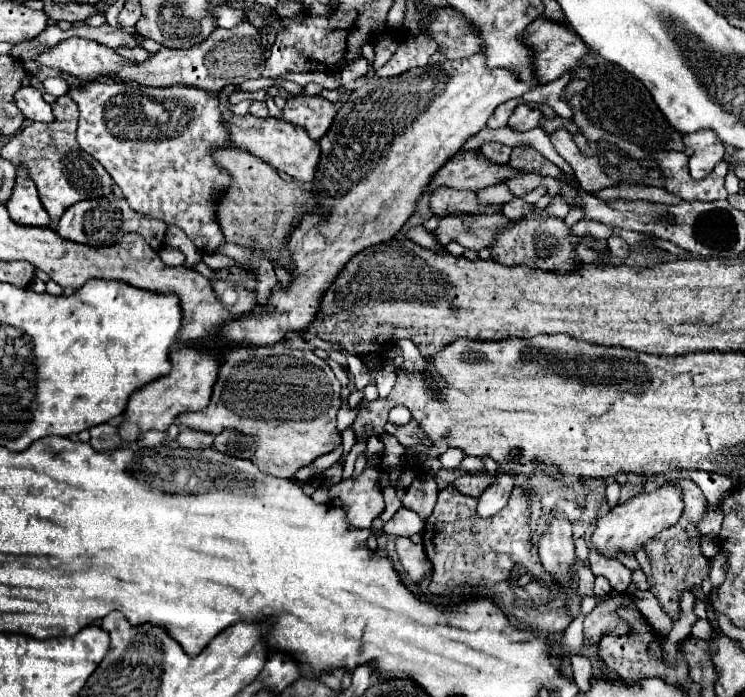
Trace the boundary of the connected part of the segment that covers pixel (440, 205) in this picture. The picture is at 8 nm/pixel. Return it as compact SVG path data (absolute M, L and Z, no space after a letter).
M439 186L431 194L431 210L433 214L455 214L455 212L469 212L469 214L483 214L475 190L455 190L449 186Z

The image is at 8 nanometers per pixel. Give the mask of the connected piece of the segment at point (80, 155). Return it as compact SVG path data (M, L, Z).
M65 94L65 96L59 96L51 104L51 108L55 114L53 122L33 122L31 126L23 128L19 134L11 136L9 142L1 148L1 156L7 160L15 160L15 164L17 162L27 164L29 174L37 184L43 208L47 210L51 222L57 224L61 214L69 206L81 200L99 198L99 194L109 196L113 192L113 180L109 172L95 158L85 154L77 146L77 140L75 140L75 128L77 128L77 116L79 116L77 104Z

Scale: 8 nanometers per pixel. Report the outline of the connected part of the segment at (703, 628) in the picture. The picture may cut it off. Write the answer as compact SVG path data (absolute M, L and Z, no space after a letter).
M699 620L695 626L693 626L693 630L691 630L691 634L693 636L697 636L697 638L713 638L715 636L715 628L713 628L713 624L709 622L709 620Z

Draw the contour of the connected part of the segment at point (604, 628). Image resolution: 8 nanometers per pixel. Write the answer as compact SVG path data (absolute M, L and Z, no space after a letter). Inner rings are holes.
M613 594L607 596L601 604L595 606L593 612L589 612L585 616L585 640L589 646L597 648L597 642L601 636L605 634L625 634L623 630L633 630L629 626L629 622L625 622L619 616L619 608L627 608L627 610L637 610L635 600L629 594Z

